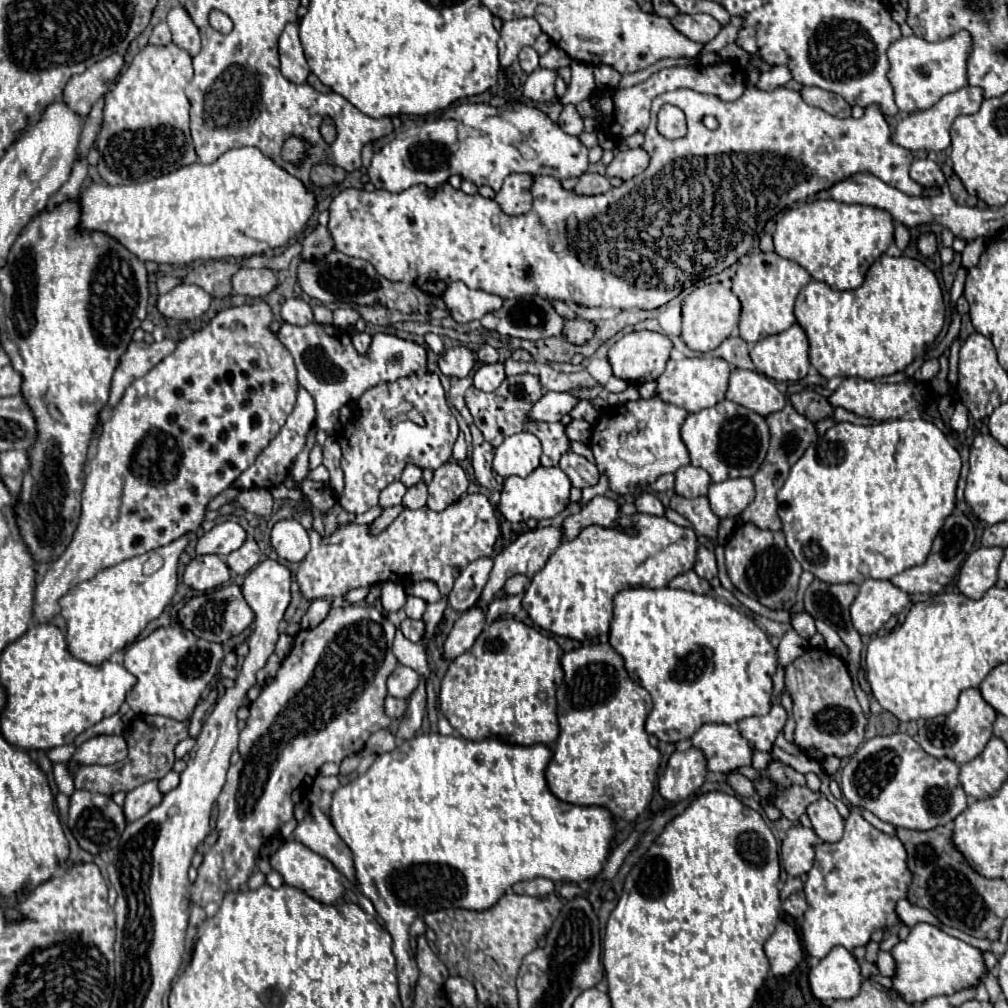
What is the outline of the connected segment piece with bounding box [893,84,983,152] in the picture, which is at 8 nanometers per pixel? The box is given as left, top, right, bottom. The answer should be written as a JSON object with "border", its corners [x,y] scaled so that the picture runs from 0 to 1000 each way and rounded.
{"border":[[[955,85],[951,87],[949,91],[943,91],[943,93],[938,93],[934,95],[934,99],[930,103],[926,103],[924,107],[920,109],[914,109],[914,111],[906,111],[902,113],[900,117],[896,117],[890,127],[888,127],[888,133],[886,133],[886,141],[900,147],[900,149],[920,149],[920,151],[934,151],[938,147],[941,147],[943,143],[943,135],[941,135],[941,127],[945,123],[945,119],[953,113],[967,113],[971,109],[975,101],[975,87],[971,85]]]}

